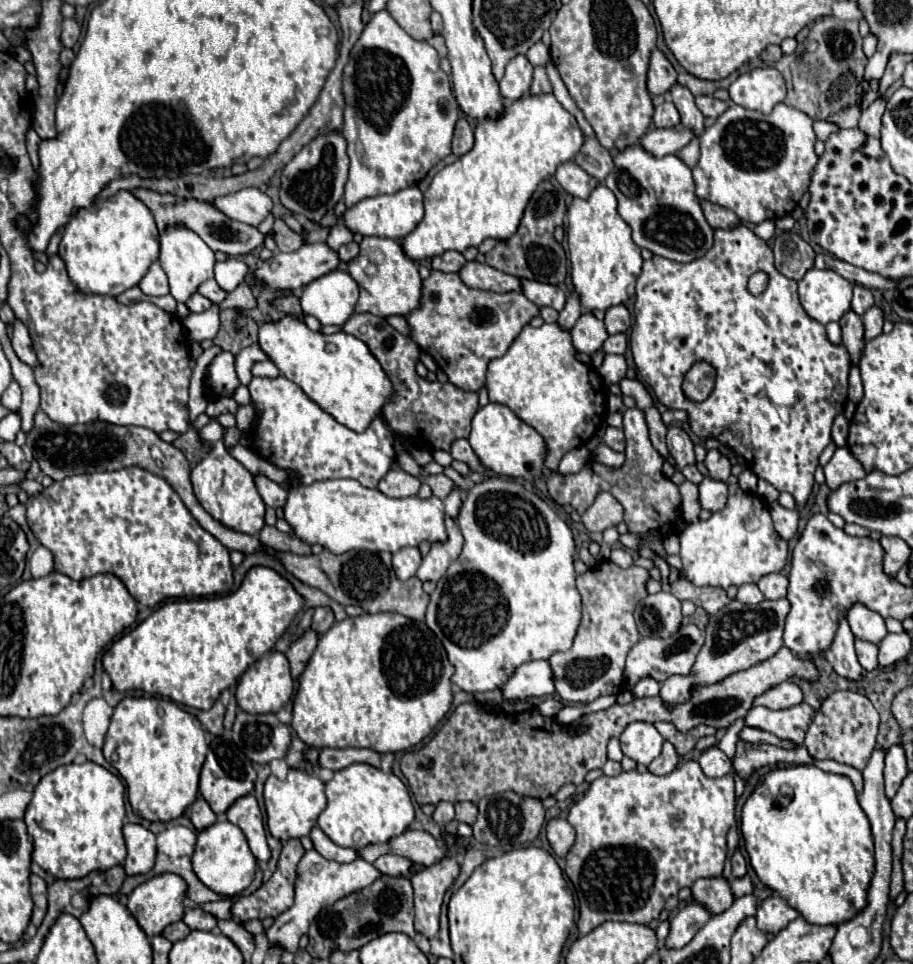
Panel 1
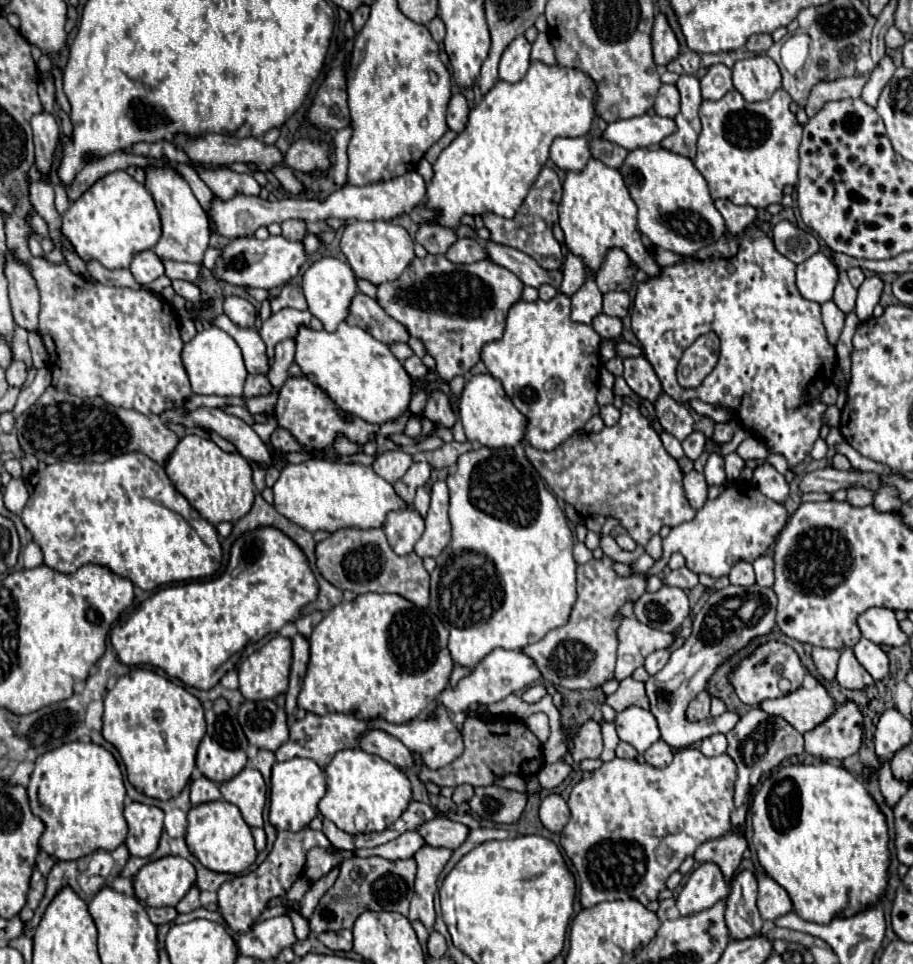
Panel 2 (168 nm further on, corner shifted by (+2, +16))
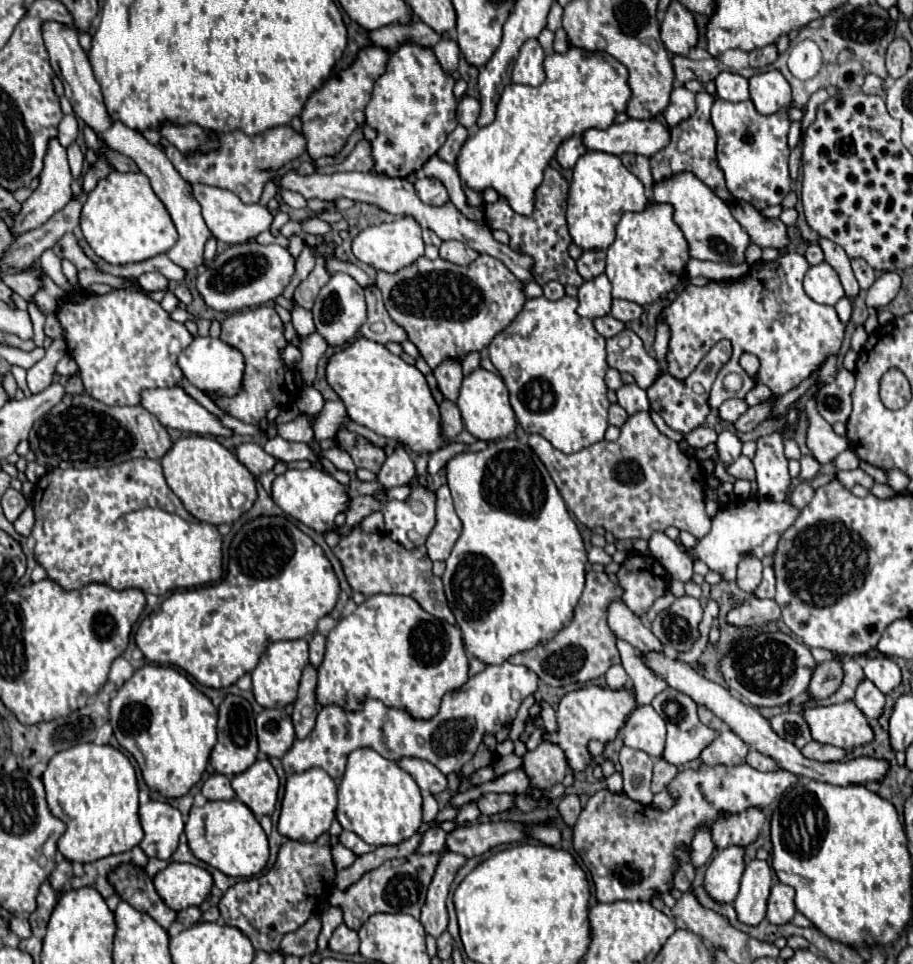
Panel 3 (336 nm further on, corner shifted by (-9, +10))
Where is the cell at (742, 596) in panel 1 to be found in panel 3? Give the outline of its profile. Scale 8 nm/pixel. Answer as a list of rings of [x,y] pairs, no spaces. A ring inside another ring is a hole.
[[[752,556],[742,560],[740,566],[738,566],[738,580],[736,580],[736,584],[744,592],[754,594],[754,590],[758,588],[760,582],[762,582],[762,562],[752,558]]]

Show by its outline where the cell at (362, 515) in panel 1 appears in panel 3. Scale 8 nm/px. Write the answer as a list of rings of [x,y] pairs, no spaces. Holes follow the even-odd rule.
[[[310,466],[308,470],[286,470],[286,474],[278,476],[272,486],[272,500],[288,516],[292,516],[294,520],[298,520],[298,522],[306,524],[308,528],[322,532],[322,534],[336,526],[334,520],[340,512],[350,510],[348,486],[340,484],[328,472],[324,472],[322,468],[316,468],[316,466]]]

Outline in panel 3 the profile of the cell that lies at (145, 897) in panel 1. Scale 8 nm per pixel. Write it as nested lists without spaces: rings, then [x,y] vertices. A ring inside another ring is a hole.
[[[172,862],[154,876],[154,886],[164,904],[180,912],[204,902],[212,890],[212,876],[200,866]]]

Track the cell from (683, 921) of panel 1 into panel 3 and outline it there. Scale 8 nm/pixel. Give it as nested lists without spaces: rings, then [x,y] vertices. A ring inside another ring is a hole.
[[[744,848],[718,850],[706,870],[704,888],[708,896],[720,904],[732,904],[738,896],[740,878],[744,872]]]

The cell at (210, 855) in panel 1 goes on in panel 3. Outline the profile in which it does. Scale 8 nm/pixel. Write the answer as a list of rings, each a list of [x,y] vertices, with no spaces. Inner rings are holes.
[[[236,798],[228,802],[206,802],[202,808],[192,806],[186,820],[186,836],[192,854],[226,876],[256,876],[264,870],[269,859],[269,843],[262,826],[250,808]]]

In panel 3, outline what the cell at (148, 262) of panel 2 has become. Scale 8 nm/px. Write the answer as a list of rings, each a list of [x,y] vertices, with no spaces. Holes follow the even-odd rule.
[[[146,272],[146,274],[142,274],[142,278],[138,278],[138,284],[144,290],[148,290],[148,292],[160,290],[160,288],[168,288],[168,280],[162,274],[158,274],[158,272]]]

